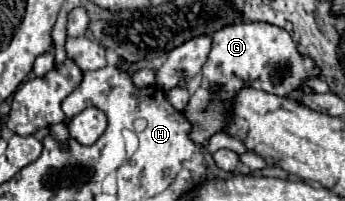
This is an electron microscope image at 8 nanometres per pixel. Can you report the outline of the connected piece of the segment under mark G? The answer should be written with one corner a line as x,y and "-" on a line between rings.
236,23
234,27
224,27
212,35
212,49
208,61
202,67
202,83
184,109
184,117
190,123
188,137
204,147
208,139
216,133
224,133
232,119
232,109
236,95
244,87
262,89
266,93
288,97
292,91
314,93
306,83
310,77
318,77
320,69
314,59
300,55
290,33
270,25
270,23

